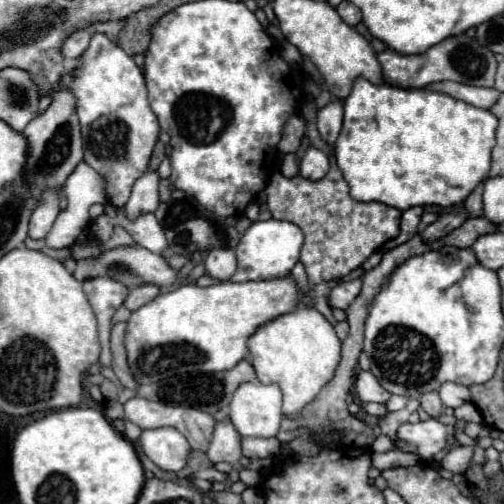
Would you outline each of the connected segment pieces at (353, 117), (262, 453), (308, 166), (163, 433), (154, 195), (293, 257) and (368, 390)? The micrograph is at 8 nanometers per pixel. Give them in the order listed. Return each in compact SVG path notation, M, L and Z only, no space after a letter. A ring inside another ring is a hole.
M358 77L352 85L350 95L344 99L344 125L342 131L336 139L336 159L338 159L338 167L344 173L346 183L350 185L350 195L356 201L380 201L386 203L390 207L396 207L400 211L406 211L410 207L416 205L440 205L440 207L450 207L450 205L458 205L462 203L472 189L488 177L490 171L490 153L494 147L494 131L498 127L498 119L488 111L488 109L478 109L470 103L458 101L446 93L434 93L428 89L400 89L400 87L392 87L392 85L374 85L362 77Z
M242 437L242 455L248 459L256 457L270 457L272 453L280 451L280 441L276 437L262 439L262 437Z
M308 147L302 161L300 161L300 175L310 179L310 181L318 181L328 173L328 157L324 151L316 149L316 147Z
M144 429L140 435L142 451L164 471L180 473L188 465L190 445L178 429Z
M146 171L142 177L136 179L132 187L132 195L126 203L126 213L128 217L138 217L142 213L152 213L158 209L158 173L156 171Z
M278 219L254 221L242 235L240 243L236 245L238 269L234 277L230 277L230 281L266 281L266 279L286 277L292 271L292 267L298 263L302 243L304 243L304 233L300 231L298 225L290 221L278 221Z
M358 371L356 381L354 381L354 389L360 401L364 403L386 403L390 399L390 393L386 393L386 389L382 389L382 385L378 385L378 379L370 373L370 371Z

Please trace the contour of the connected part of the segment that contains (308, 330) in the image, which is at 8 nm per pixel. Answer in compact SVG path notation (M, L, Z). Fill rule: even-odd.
M298 303L294 311L278 315L258 327L248 337L248 361L256 369L260 383L278 383L284 395L282 411L294 417L306 401L312 401L320 389L332 379L340 363L340 339L326 317L306 303Z

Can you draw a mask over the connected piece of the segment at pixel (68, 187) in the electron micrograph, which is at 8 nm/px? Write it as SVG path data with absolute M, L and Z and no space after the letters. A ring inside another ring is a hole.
M84 161L70 173L66 185L62 187L68 199L68 207L56 217L46 243L54 249L72 247L78 233L84 229L84 223L90 221L88 209L94 203L106 203L106 189L102 177L90 169Z

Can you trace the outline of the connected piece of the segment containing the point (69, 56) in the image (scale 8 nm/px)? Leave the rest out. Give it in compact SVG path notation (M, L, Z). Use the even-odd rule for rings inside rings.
M82 29L82 31L78 31L78 33L72 33L66 41L64 41L64 45L62 45L62 55L64 55L64 59L66 61L74 61L74 59L78 59L84 51L86 51L86 47L88 47L88 43L90 43L90 31L86 31L86 29Z

